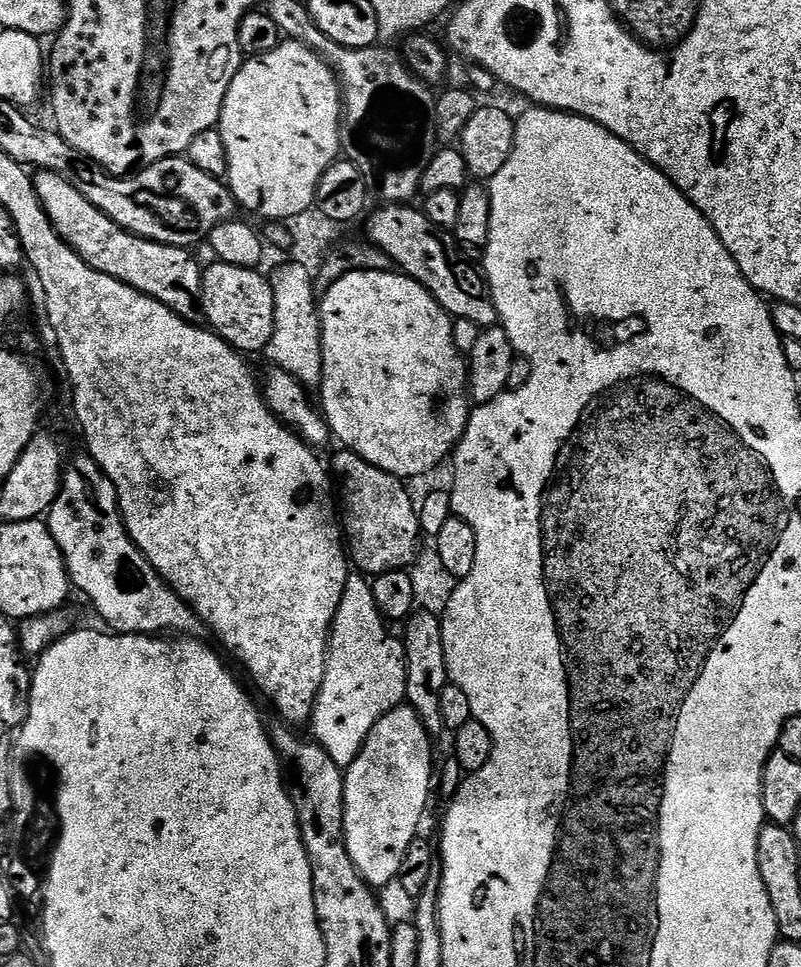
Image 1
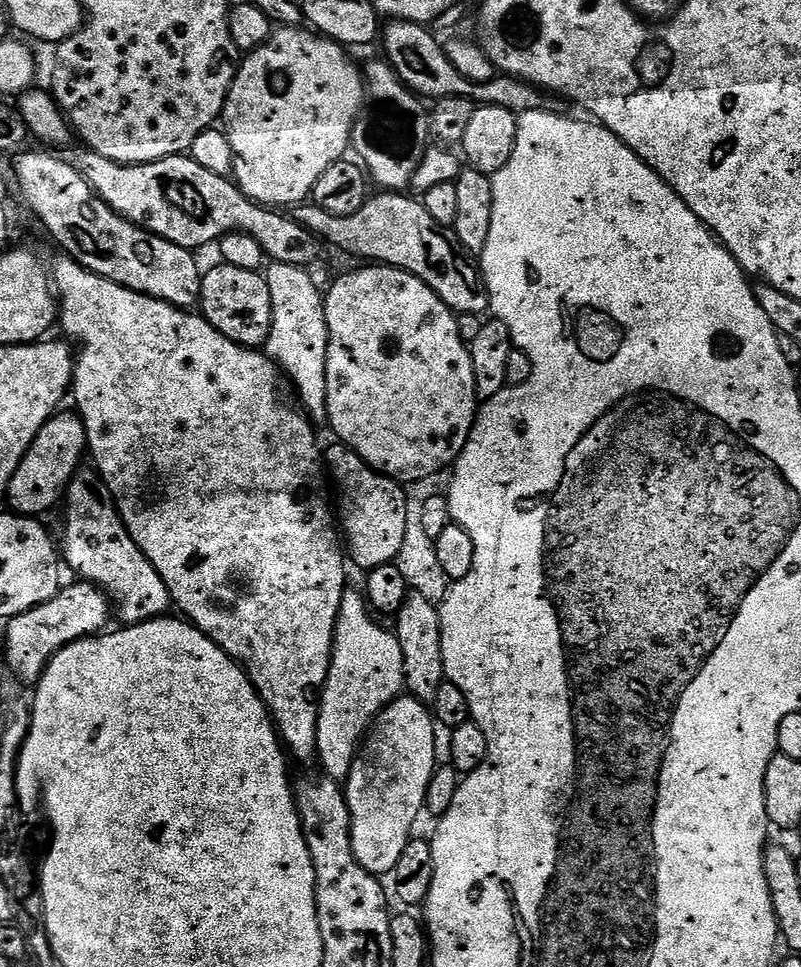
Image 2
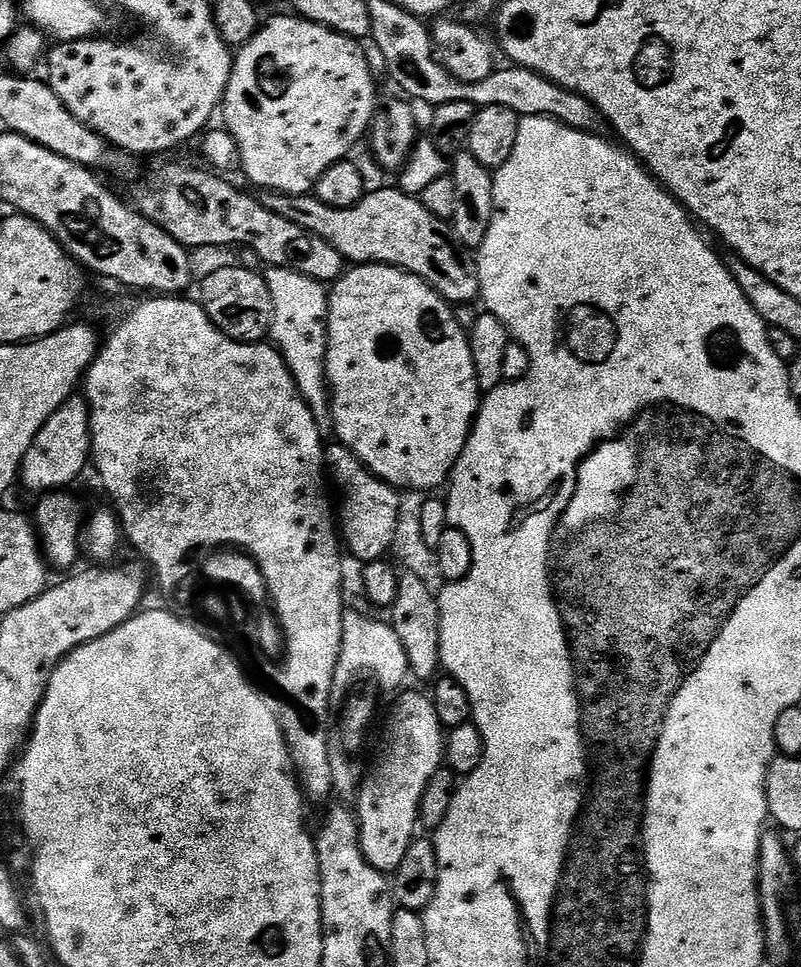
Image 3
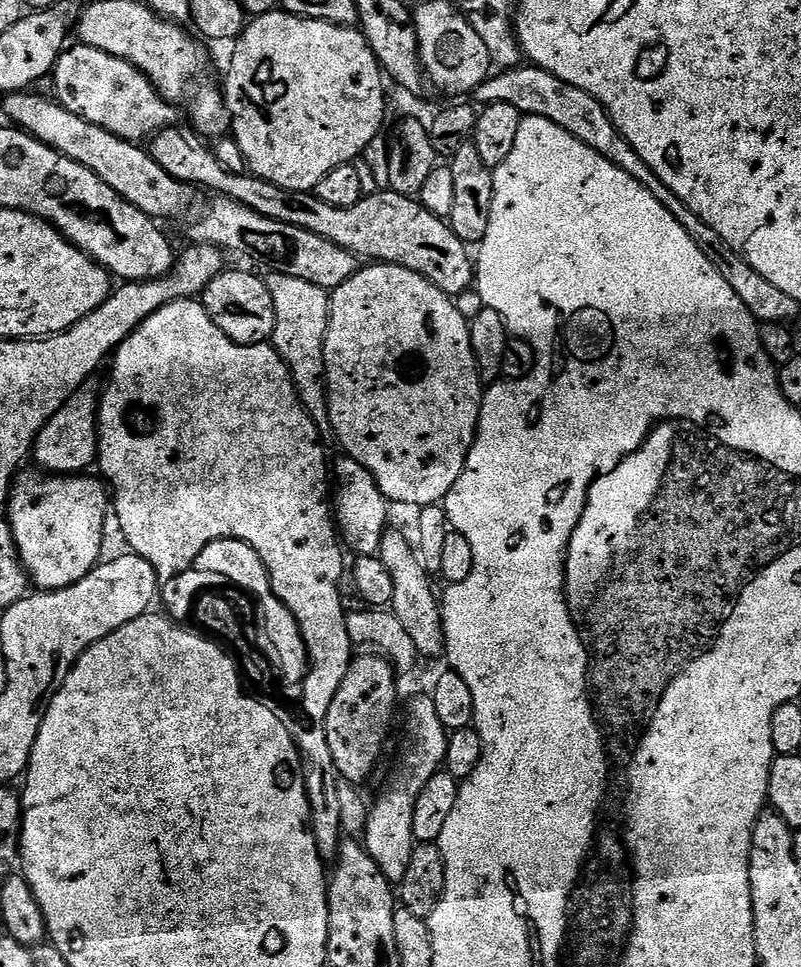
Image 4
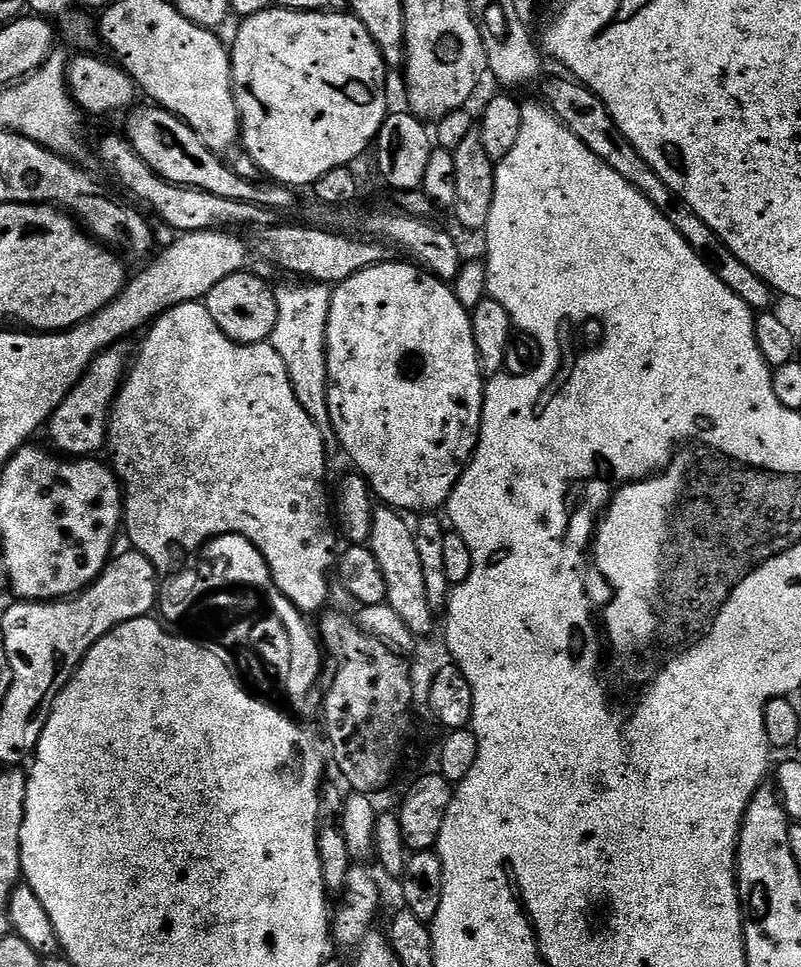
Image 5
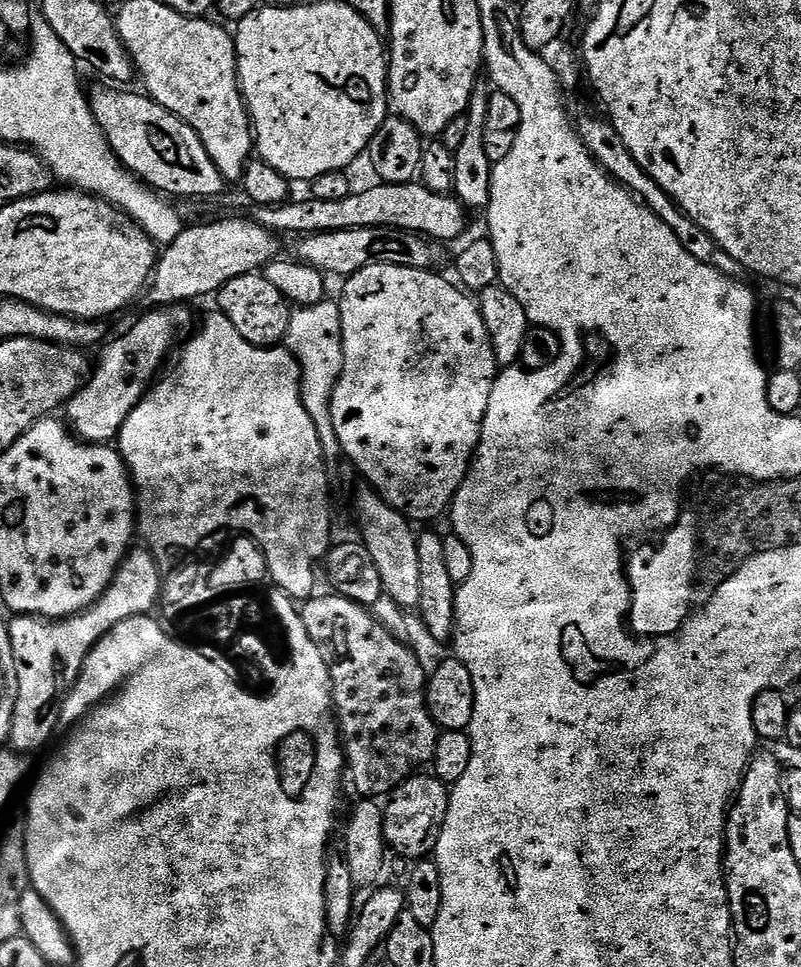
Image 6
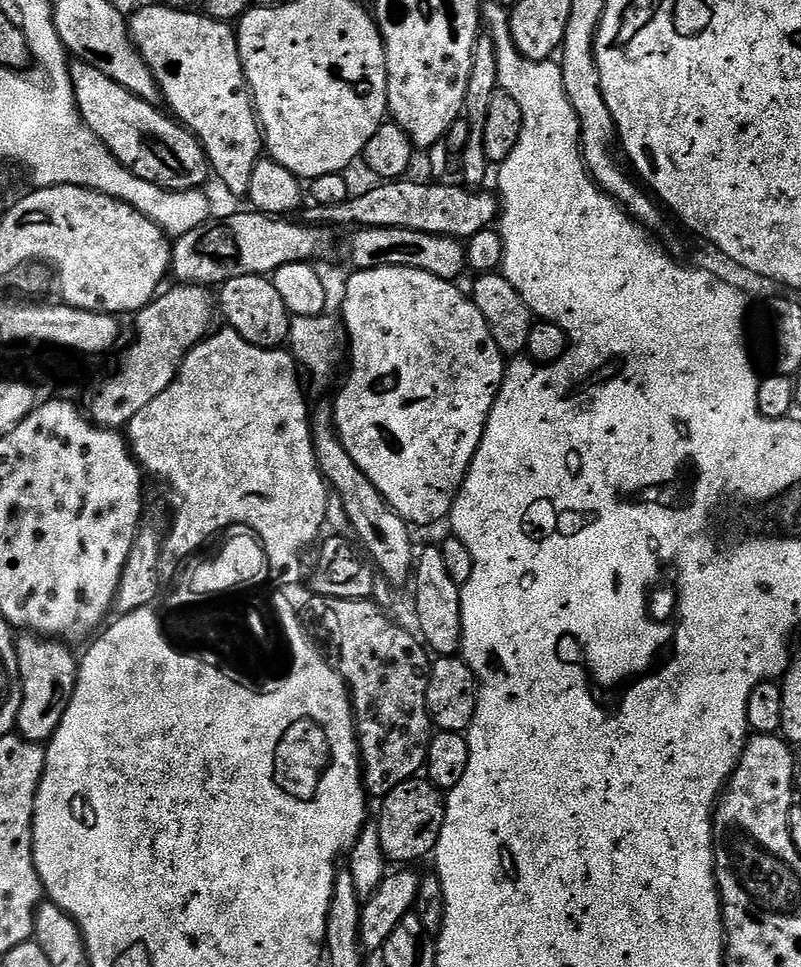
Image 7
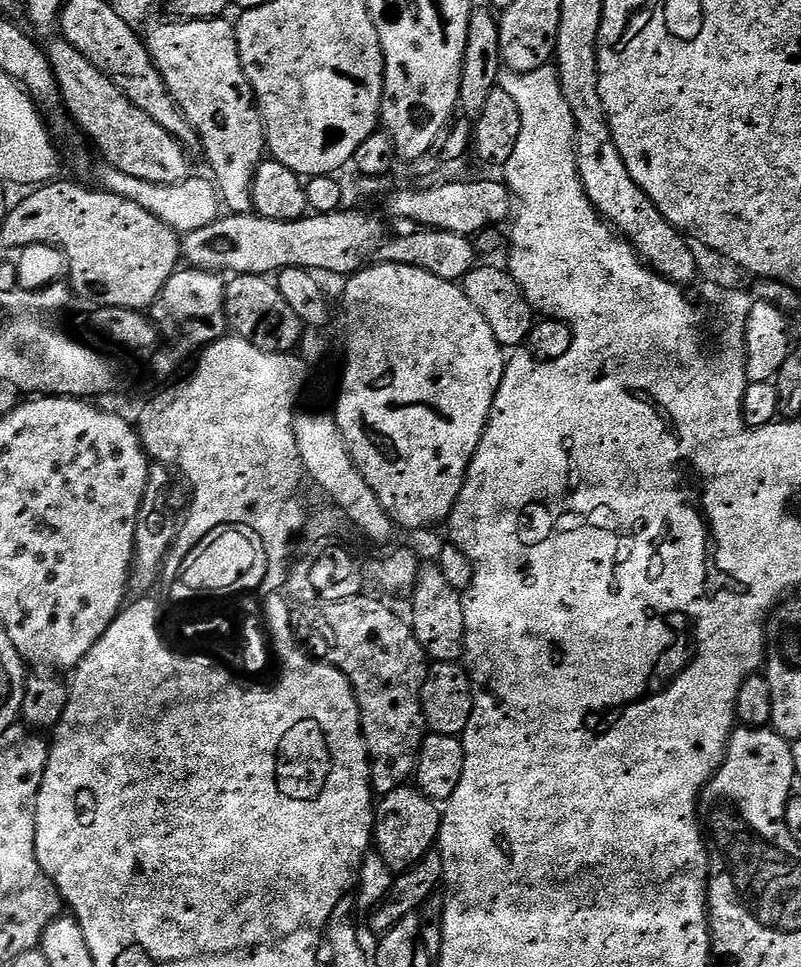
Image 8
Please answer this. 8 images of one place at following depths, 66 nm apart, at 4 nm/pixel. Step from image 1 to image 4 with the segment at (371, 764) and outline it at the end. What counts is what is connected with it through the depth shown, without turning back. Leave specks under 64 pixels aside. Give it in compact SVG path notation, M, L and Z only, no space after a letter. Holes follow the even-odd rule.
M431 695L416 696L408 704L408 737L404 740L404 753L400 756L400 765L396 768L396 773L392 776L392 781L388 784L388 789L381 794L368 809L368 824L364 827L362 833L362 843L368 849L370 858L378 862L378 870L388 879L388 883L398 886L402 878L406 878L406 869L410 866L410 854L416 844L413 830L413 812L414 802L418 794L422 792L422 786L434 778L434 774L441 771L444 759L446 758L446 746L448 745L448 729L442 726L441 720L438 719L438 710L434 710L434 702Z

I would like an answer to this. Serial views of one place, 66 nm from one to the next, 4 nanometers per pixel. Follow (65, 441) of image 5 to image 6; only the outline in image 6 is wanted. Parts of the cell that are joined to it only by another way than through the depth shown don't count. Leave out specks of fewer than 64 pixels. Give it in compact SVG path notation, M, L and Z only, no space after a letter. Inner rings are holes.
M183 303L155 307L154 312L142 317L125 336L109 339L103 345L100 365L93 370L92 377L90 372L66 405L66 423L84 443L111 445L119 437L126 418L130 418L130 410L134 410L149 392L158 373L165 367L164 359L173 355L176 339L193 327L192 312L188 308L191 307Z

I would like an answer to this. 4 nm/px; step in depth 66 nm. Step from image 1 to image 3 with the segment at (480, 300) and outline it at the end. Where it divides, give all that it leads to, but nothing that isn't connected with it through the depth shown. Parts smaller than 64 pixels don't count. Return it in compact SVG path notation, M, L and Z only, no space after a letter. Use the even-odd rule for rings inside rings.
M399 187L369 191L349 208L326 206L326 202L322 202L315 194L291 196L285 192L270 191L263 193L262 203L266 210L278 214L278 218L286 218L286 222L294 222L294 226L302 226L302 230L330 242L330 246L334 246L334 250L338 250L338 254L353 265L388 264L391 268L401 268L403 272L422 278L443 300L453 306L471 304L479 297L480 275L473 253L458 242L449 221L440 220L417 197L407 196Z

